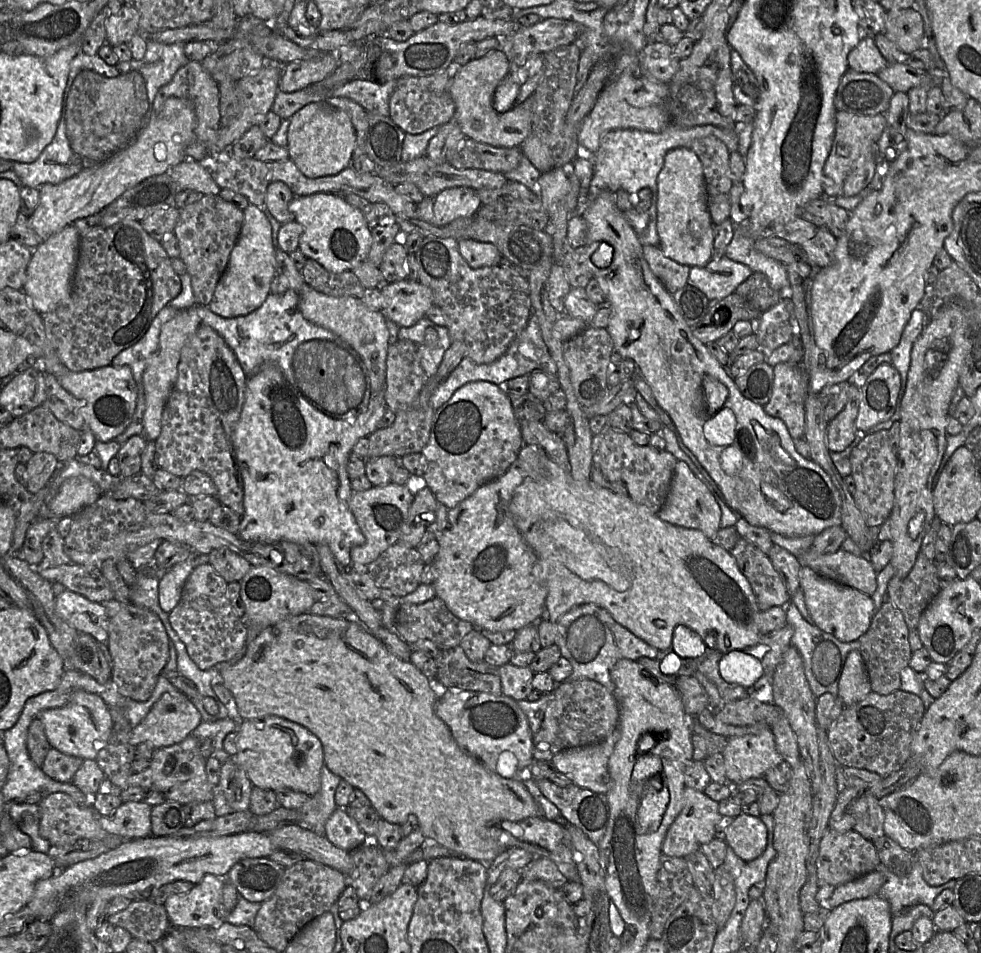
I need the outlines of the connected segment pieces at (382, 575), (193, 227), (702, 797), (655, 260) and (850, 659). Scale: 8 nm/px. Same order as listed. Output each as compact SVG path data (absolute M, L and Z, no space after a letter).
M397 542L371 562L364 571L378 588L385 588L398 598L413 592L420 585L424 562L416 550Z
M204 195L180 210L174 233L180 246L180 259L191 277L196 305L209 306L216 286L224 274L231 252L244 223L244 210L219 195Z
M686 787L683 809L668 829L662 853L686 858L699 851L715 838L716 826L722 817L719 802L712 800L703 791Z
M643 245L643 255L653 274L671 294L688 284L691 267L666 257L655 245Z
M860 649L852 650L847 655L841 672L837 696L846 707L863 700L871 691L867 668Z

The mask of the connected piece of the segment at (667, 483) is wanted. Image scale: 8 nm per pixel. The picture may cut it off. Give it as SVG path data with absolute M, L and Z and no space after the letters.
M609 425L592 437L592 460L611 481L622 482L636 503L657 514L668 496L678 459L670 452L636 444L628 433Z

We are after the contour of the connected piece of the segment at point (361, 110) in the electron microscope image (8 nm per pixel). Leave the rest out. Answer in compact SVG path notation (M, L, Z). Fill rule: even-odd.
M331 96L327 102L334 108L345 111L353 124L356 133L356 147L353 159L366 154L366 135L369 128L368 111L360 104L346 97Z

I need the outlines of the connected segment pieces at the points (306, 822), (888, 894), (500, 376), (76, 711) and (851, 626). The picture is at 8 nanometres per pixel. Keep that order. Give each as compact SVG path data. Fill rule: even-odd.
M326 764L321 768L320 790L310 796L299 809L300 818L296 823L301 828L320 836L325 835L325 826L329 817L338 808L335 802L335 791L342 778L334 774Z
M915 855L911 872L905 877L899 877L889 871L881 863L879 870L885 876L885 882L878 896L885 899L890 906L892 916L903 910L915 906L926 905L931 907L936 897L945 889L952 889L957 880L950 880L940 886L931 886L922 876L922 869Z
M532 315L526 327L513 341L506 353L496 361L489 364L477 364L470 358L464 357L447 379L435 388L431 396L431 405L434 410L437 410L451 398L458 388L469 382L487 381L504 386L508 380L524 374L529 375L535 369L542 369L552 374L557 374L558 372L557 364L553 360L548 346L543 339L540 326Z
M84 690L75 691L62 707L41 711L37 718L43 723L53 748L82 760L96 759L98 752L108 743L113 727L106 702L99 695Z
M807 566L800 570L800 588L814 624L844 642L858 640L868 630L876 613L871 595L825 578Z

